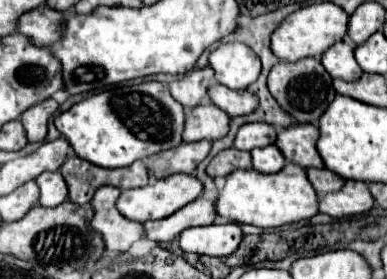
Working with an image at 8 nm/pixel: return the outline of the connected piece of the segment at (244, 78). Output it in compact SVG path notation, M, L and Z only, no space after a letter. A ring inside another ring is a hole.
M225 42L209 54L209 64L215 70L215 80L233 90L245 90L261 72L261 62L251 48L241 42Z

